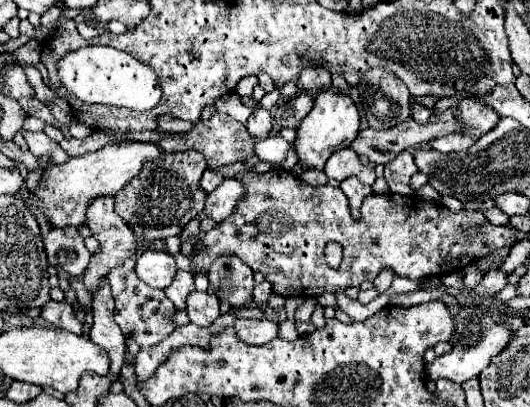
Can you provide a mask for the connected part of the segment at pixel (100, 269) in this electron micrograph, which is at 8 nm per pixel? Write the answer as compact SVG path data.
M104 198L104 200L92 200L88 214L86 214L86 226L94 232L92 236L98 240L98 250L92 254L86 272L84 272L84 288L88 292L92 292L94 288L98 288L98 282L114 268L122 266L126 260L136 256L138 244L134 238L134 232L128 228L128 224L124 224L124 220L120 220L120 216L116 216L114 212L114 198Z

